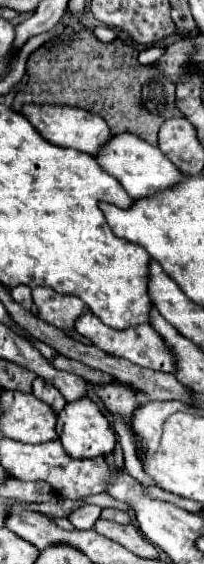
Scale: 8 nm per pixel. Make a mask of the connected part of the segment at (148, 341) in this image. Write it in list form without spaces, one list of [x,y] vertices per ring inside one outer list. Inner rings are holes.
[[[84,311],[76,323],[74,323],[74,329],[84,335],[86,339],[90,339],[98,349],[110,353],[110,355],[116,355],[116,357],[122,357],[122,359],[128,359],[140,367],[148,367],[148,369],[158,369],[158,371],[168,371],[168,373],[174,373],[174,357],[172,353],[168,351],[168,347],[162,343],[160,335],[148,325],[148,323],[142,323],[142,325],[136,325],[136,331],[134,327],[128,327],[128,329],[112,329],[108,325],[104,325],[94,313],[90,311]]]

